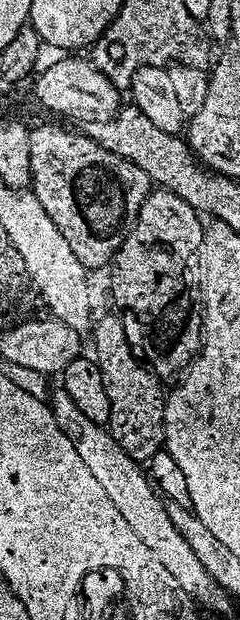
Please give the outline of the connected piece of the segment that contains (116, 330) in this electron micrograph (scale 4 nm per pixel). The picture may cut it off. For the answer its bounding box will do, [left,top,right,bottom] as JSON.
[92,316,166,462]

